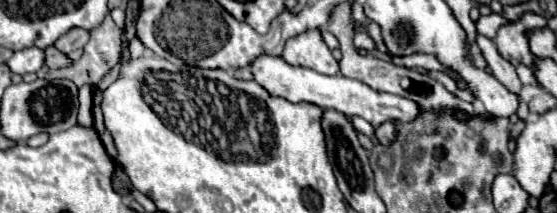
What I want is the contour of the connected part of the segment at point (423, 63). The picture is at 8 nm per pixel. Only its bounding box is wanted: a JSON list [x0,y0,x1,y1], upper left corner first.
[383,48,467,90]

